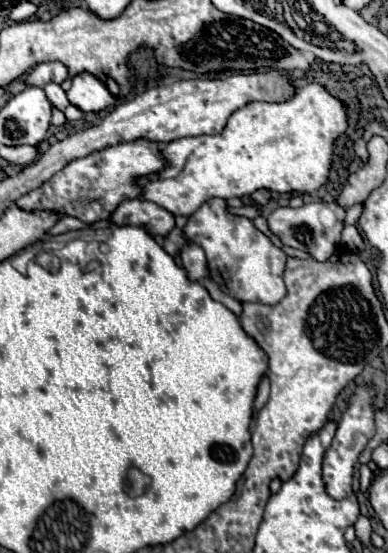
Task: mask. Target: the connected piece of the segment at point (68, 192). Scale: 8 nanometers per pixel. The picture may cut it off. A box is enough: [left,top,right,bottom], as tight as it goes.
[16,139,164,223]

